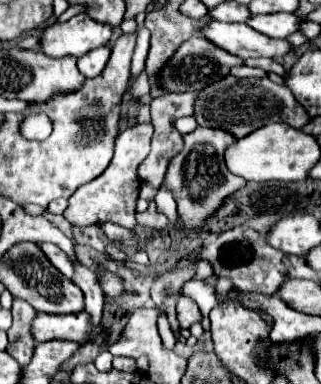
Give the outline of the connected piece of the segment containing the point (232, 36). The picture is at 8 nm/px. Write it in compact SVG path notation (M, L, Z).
M210 21L200 29L200 35L214 43L216 47L238 55L242 59L248 57L284 57L290 51L290 43L286 39L270 39L246 23L222 23Z

